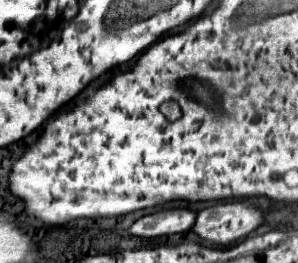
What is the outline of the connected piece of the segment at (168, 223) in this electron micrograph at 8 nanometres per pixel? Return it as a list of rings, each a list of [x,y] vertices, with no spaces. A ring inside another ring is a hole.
[[[186,208],[160,210],[136,220],[128,228],[128,232],[138,238],[156,238],[156,236],[166,236],[166,234],[186,232],[194,224],[194,218],[196,218],[196,212],[186,210]]]

